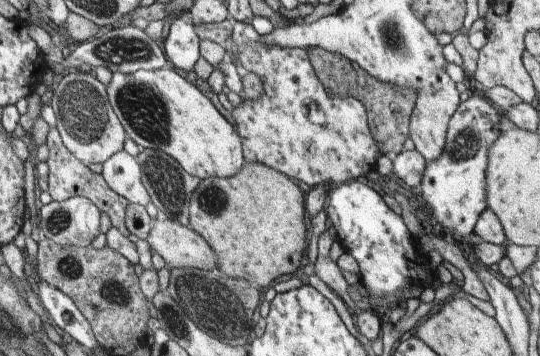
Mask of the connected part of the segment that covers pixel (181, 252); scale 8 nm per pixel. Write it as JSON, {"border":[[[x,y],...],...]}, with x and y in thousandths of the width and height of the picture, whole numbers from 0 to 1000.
{"border":[[[311,612],[285,618],[270,674],[281,705],[289,702],[320,753],[402,756],[406,722],[394,694],[335,624]]]}

